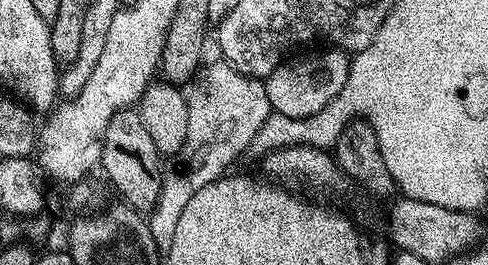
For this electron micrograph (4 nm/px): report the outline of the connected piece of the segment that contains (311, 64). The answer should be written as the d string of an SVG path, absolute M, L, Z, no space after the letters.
M333 48L323 50L326 50L323 54L314 54L303 62L287 61L266 77L266 95L273 113L307 118L324 109L337 96L340 88L344 88L350 71L351 55L347 51Z

